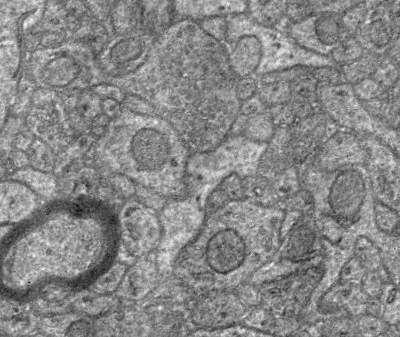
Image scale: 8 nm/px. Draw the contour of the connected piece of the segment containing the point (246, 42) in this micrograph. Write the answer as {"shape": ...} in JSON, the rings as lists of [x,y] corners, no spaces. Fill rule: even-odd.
{"shape":[[[244,36],[229,46],[229,64],[239,78],[254,76],[261,57],[261,45],[255,36]]]}

